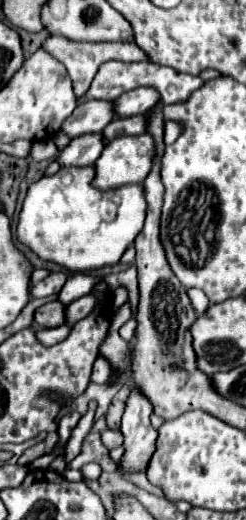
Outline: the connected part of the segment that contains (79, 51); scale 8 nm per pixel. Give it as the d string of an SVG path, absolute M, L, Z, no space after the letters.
M53 34L49 36L45 42L43 42L43 48L53 54L57 60L61 60L67 70L69 70L69 76L73 80L73 90L75 90L75 96L77 98L83 98L83 94L87 94L89 86L91 86L91 80L93 76L97 74L99 66L107 60L147 60L145 58L145 52L135 44L135 42L99 42L99 44L93 44L93 42L75 42L75 40L67 40L65 36L61 34Z

